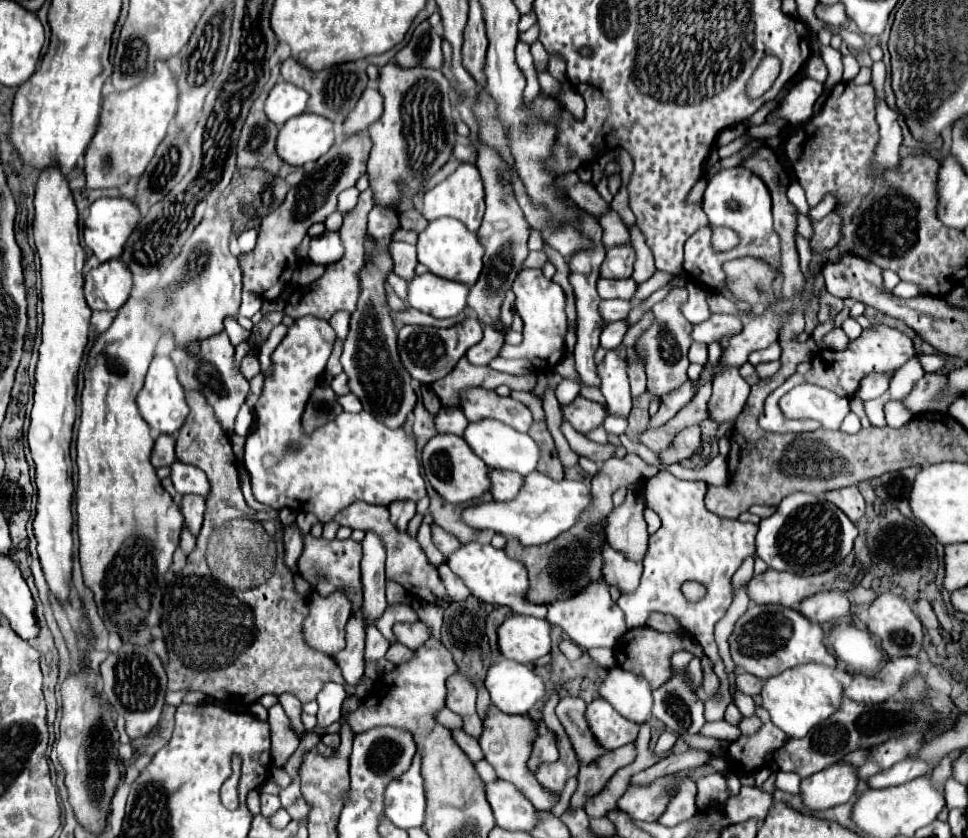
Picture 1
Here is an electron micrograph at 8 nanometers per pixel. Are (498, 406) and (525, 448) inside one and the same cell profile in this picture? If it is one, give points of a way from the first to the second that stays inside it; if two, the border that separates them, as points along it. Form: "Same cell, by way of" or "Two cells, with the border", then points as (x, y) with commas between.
Two cells, with the border (469, 422), (492, 418), (506, 423), (506, 425), (513, 427), (516, 431), (528, 432)

